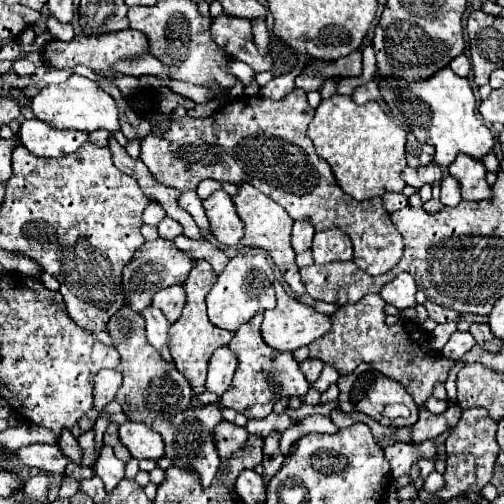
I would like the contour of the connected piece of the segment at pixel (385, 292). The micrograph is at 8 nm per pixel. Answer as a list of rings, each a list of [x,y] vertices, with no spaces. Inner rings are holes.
[[[408,272],[398,274],[398,276],[396,276],[392,282],[388,282],[388,284],[382,288],[382,292],[380,292],[380,296],[382,296],[386,302],[390,302],[392,306],[396,306],[398,310],[408,308],[408,306],[416,306],[414,294],[416,294],[416,282],[414,282],[412,274],[408,274]]]

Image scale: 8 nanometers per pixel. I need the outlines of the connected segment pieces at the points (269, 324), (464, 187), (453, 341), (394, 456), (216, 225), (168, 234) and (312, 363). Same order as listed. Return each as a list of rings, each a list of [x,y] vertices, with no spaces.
[[[274,280],[272,286],[276,290],[278,304],[274,310],[264,312],[264,322],[262,322],[262,338],[264,338],[264,342],[268,342],[268,346],[272,346],[278,352],[292,352],[300,346],[310,344],[312,340],[320,338],[322,334],[326,334],[330,330],[330,316],[328,314],[318,312],[312,304],[302,304],[296,298],[288,296],[278,280]]]
[[[460,154],[460,158],[456,158],[456,162],[452,162],[450,166],[450,174],[460,184],[462,200],[484,200],[492,194],[482,162],[472,162],[472,158]]]
[[[454,332],[454,334],[450,336],[450,340],[448,340],[448,344],[444,346],[442,356],[444,356],[444,358],[450,358],[450,360],[458,360],[458,358],[462,358],[474,344],[476,344],[476,342],[474,342],[472,334],[468,334],[468,332]]]
[[[394,442],[390,446],[384,448],[384,458],[390,462],[392,468],[392,476],[400,478],[404,474],[410,472],[412,464],[418,458],[424,458],[428,452],[428,448],[424,448],[424,444],[406,444],[406,442]]]
[[[216,190],[204,200],[206,216],[212,226],[212,234],[220,244],[236,246],[244,238],[244,224],[236,212],[232,198],[224,190]]]
[[[164,218],[158,224],[158,236],[164,238],[164,240],[174,240],[180,234],[182,234],[182,226],[176,220],[172,220],[172,218]]]
[[[308,358],[308,360],[300,362],[300,370],[304,372],[308,382],[314,382],[318,378],[318,374],[322,372],[322,368],[324,368],[324,362],[318,358]]]

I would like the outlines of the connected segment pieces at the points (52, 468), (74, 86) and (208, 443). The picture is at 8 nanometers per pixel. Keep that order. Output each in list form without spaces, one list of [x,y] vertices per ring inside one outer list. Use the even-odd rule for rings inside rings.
[[[28,444],[14,452],[14,456],[24,466],[34,466],[46,472],[58,472],[64,474],[64,468],[68,464],[68,458],[62,454],[62,450],[56,444]]]
[[[72,74],[64,84],[50,84],[42,88],[40,92],[31,98],[31,107],[37,119],[48,122],[58,130],[108,130],[116,132],[120,128],[118,124],[118,108],[110,94],[102,92],[102,88],[78,74]]]
[[[206,404],[202,408],[188,408],[172,418],[156,418],[156,422],[153,422],[153,429],[164,438],[166,458],[172,460],[172,464],[180,462],[180,466],[176,468],[198,474],[202,488],[210,488],[220,468],[220,458],[216,458],[216,442],[214,442],[214,428],[220,422],[222,422],[222,412],[218,404]],[[168,438],[172,438],[172,446],[168,446]]]

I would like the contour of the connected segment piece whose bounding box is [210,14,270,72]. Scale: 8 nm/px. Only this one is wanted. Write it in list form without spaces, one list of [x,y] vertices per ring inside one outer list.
[[[222,14],[212,22],[212,40],[226,50],[228,56],[246,62],[254,68],[254,72],[270,70],[270,58],[264,58],[256,52],[254,40],[252,40],[252,26],[250,22],[244,22],[244,18],[228,18],[228,14]]]

